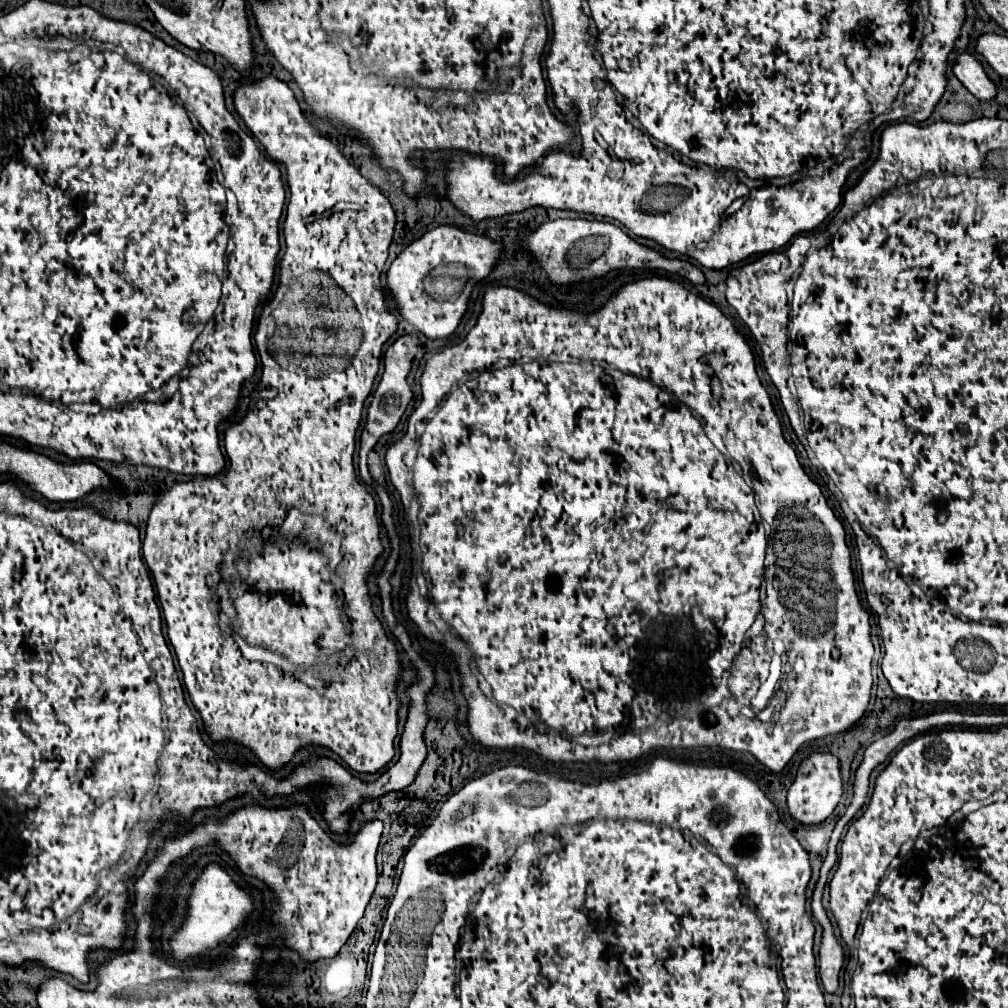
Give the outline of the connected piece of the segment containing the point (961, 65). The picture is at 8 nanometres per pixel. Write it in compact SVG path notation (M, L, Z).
M959 54L953 74L959 78L959 82L979 100L991 100L995 96L995 84L985 74L981 62L971 54Z

